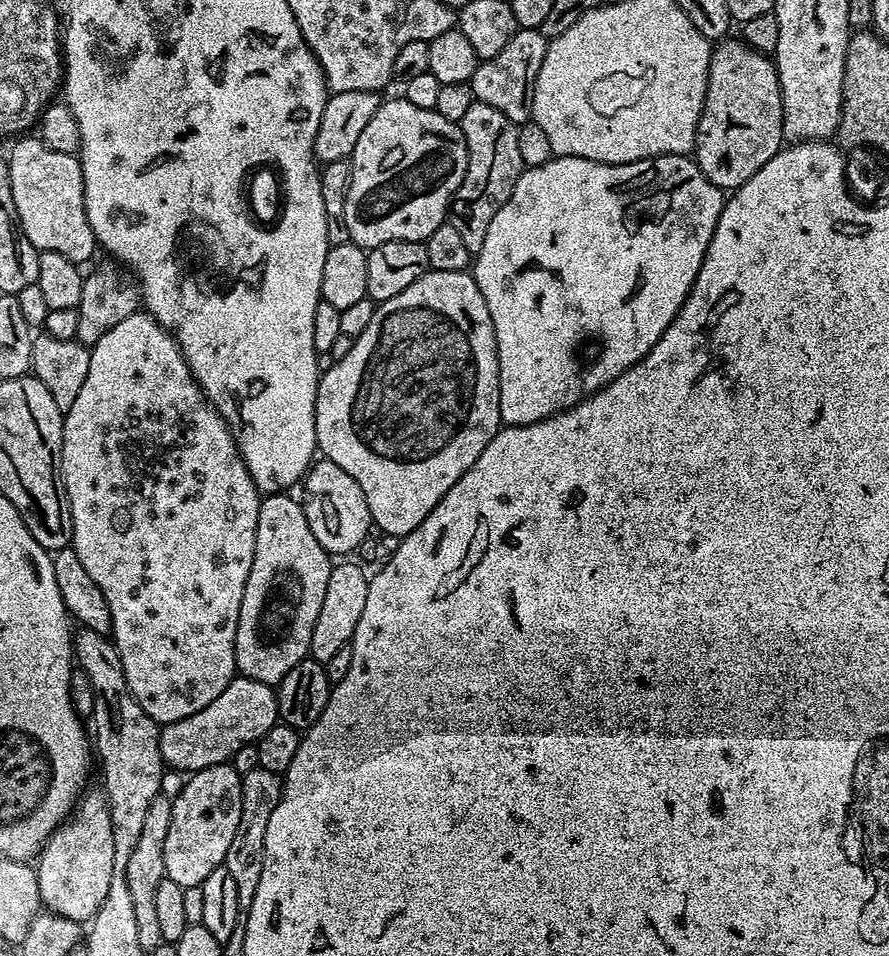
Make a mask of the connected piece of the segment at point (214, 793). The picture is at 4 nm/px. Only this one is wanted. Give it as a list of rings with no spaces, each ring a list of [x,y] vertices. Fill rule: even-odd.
[[[231,763],[215,764],[209,768],[203,768],[201,772],[193,772],[187,777],[188,780],[180,788],[180,793],[175,793],[172,802],[172,813],[170,814],[170,830],[166,833],[166,846],[164,847],[164,875],[169,880],[178,882],[178,886],[189,888],[190,886],[200,886],[214,869],[221,867],[226,858],[226,850],[230,850],[230,842],[234,842],[234,830],[238,830],[238,818],[242,818],[242,790],[240,789],[241,773],[232,767]]]

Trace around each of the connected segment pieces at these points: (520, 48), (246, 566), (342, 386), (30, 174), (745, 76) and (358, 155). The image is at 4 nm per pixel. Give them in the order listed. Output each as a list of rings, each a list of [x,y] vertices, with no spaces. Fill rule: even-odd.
[[[517,27],[516,33],[494,54],[494,58],[481,60],[471,78],[472,95],[476,100],[486,102],[486,106],[494,106],[510,118],[517,126],[527,124],[532,119],[532,91],[538,78],[538,70],[542,70],[542,58],[546,58],[549,37],[543,36],[538,28]]]
[[[137,310],[130,318],[122,318],[118,326],[110,326],[90,348],[90,371],[74,406],[64,412],[64,441],[60,451],[60,479],[64,494],[68,498],[68,509],[72,515],[71,547],[78,554],[78,562],[86,566],[86,574],[94,578],[98,590],[106,598],[110,610],[112,630],[110,639],[116,645],[118,658],[122,658],[122,670],[126,670],[126,682],[142,710],[150,714],[157,726],[178,722],[198,714],[237,675],[236,670],[236,631],[242,606],[242,594],[246,590],[246,578],[254,562],[254,542],[258,530],[258,510],[262,494],[254,486],[246,470],[246,462],[240,456],[236,440],[228,424],[211,407],[207,396],[192,377],[190,366],[182,354],[175,335],[148,315],[147,311]]]
[[[429,270],[426,274],[422,274],[422,278],[418,278],[418,282],[413,282],[411,286],[406,286],[406,290],[402,290],[402,294],[394,294],[394,298],[379,301],[374,310],[374,318],[370,318],[370,326],[366,326],[366,330],[362,330],[362,334],[354,337],[352,345],[350,346],[350,354],[346,354],[346,358],[329,363],[329,365],[329,368],[325,367],[323,369],[320,383],[316,386],[316,447],[319,455],[323,459],[334,462],[334,466],[342,466],[342,470],[346,470],[346,474],[350,474],[350,478],[354,478],[354,482],[358,482],[358,486],[362,486],[362,494],[366,498],[366,506],[370,510],[373,525],[377,529],[380,527],[386,535],[396,536],[395,538],[409,536],[432,513],[434,506],[438,506],[438,502],[446,494],[446,490],[450,490],[450,486],[454,486],[454,482],[458,482],[458,478],[462,478],[462,474],[466,474],[466,470],[470,470],[470,466],[474,466],[474,462],[478,462],[478,454],[482,454],[482,450],[486,450],[490,438],[494,438],[494,434],[499,432],[502,427],[500,422],[498,350],[496,349],[494,322],[490,318],[490,310],[486,306],[486,298],[482,298],[482,290],[478,290],[478,282],[476,281],[475,275],[468,270],[462,272],[455,272],[454,270],[434,272]]]
[[[20,138],[15,141],[16,145],[12,148],[12,153],[6,156],[8,165],[10,166],[10,191],[14,194],[14,210],[16,218],[20,221],[20,229],[26,234],[26,238],[36,248],[37,252],[53,252],[54,254],[62,254],[62,258],[70,258],[70,262],[74,262],[77,266],[84,266],[84,263],[91,258],[95,252],[98,252],[98,245],[94,238],[94,230],[90,230],[90,222],[86,218],[86,202],[84,201],[84,183],[82,182],[82,166],[80,165],[79,155],[62,154],[58,150],[54,150],[50,146],[46,146],[44,141],[39,138],[33,140],[24,140],[28,138]]]
[[[725,39],[712,50],[706,98],[696,131],[694,159],[702,174],[714,182],[714,186],[725,190],[735,190],[754,178],[774,154],[778,154],[784,139],[784,115],[782,114],[782,94],[776,73],[776,65],[765,53],[754,50],[743,39]]]
[[[385,99],[370,118],[366,130],[358,138],[350,157],[352,173],[346,194],[346,210],[342,223],[351,243],[369,249],[382,242],[428,240],[438,226],[446,222],[452,196],[458,190],[468,165],[468,151],[459,123],[442,118],[435,108],[413,106],[408,100]]]

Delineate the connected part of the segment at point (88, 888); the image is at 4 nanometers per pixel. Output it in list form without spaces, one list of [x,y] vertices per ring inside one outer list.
[[[85,791],[81,795],[68,819],[63,820],[52,831],[52,836],[40,849],[34,867],[38,878],[40,903],[47,911],[56,912],[62,918],[81,922],[91,921],[102,906],[102,902],[106,902],[106,893],[110,890],[110,878],[114,874],[114,830],[110,826],[108,797],[103,791]]]

